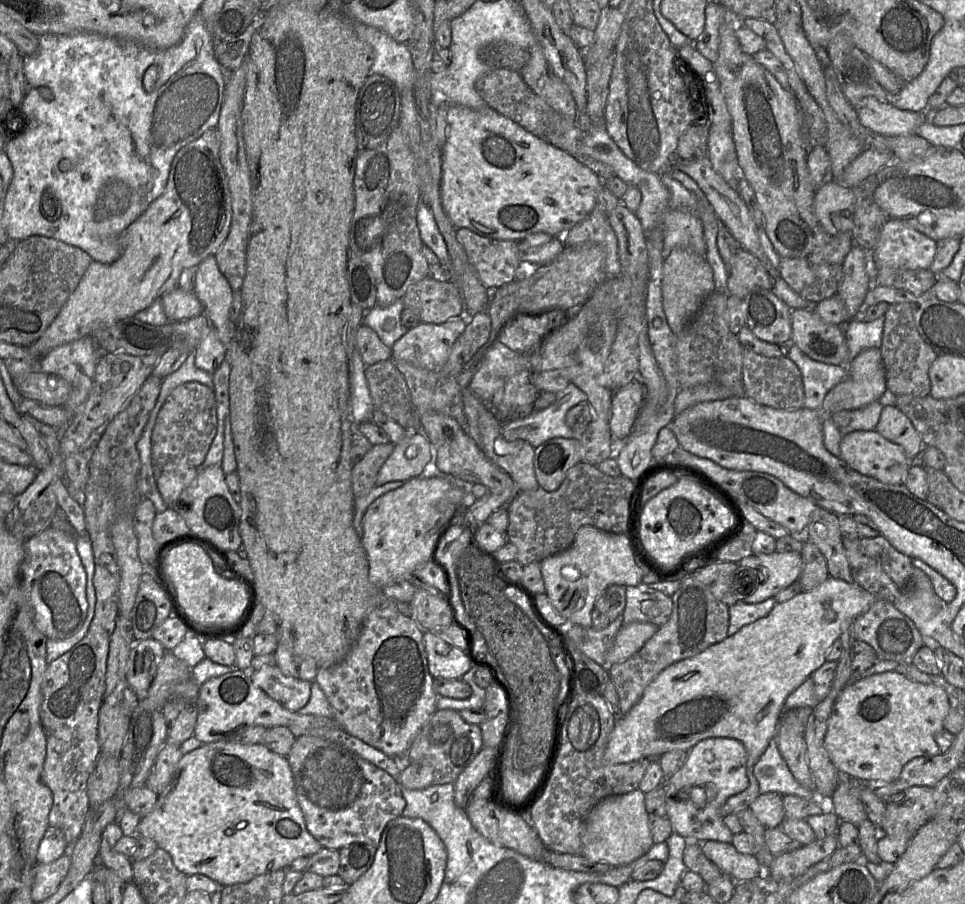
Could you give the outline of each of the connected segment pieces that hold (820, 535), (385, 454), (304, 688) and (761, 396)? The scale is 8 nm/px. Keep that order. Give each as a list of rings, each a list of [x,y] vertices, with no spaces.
[[[817,507],[811,515],[803,537],[823,554],[829,577],[848,583],[854,582],[839,529],[838,515]]]
[[[395,444],[373,445],[367,454],[352,468],[352,489],[355,500],[366,496],[375,486],[377,475],[393,452]]]
[[[276,664],[251,672],[250,679],[254,686],[290,712],[298,712],[310,699],[311,683],[284,675]]]
[[[742,348],[744,396],[768,407],[781,410],[803,408],[804,385],[798,366],[788,356],[767,357]]]

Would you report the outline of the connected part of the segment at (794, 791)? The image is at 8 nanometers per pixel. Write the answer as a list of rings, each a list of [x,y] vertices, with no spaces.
[[[773,739],[753,768],[759,783],[760,795],[770,792],[784,796],[798,796],[807,800],[818,797],[814,789],[803,787],[791,773]]]

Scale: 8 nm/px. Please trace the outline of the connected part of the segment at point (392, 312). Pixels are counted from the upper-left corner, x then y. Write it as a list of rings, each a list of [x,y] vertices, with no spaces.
[[[402,299],[386,307],[376,304],[365,312],[362,324],[375,330],[381,341],[392,348],[394,343],[408,331],[408,328],[401,322],[401,313],[404,308]]]

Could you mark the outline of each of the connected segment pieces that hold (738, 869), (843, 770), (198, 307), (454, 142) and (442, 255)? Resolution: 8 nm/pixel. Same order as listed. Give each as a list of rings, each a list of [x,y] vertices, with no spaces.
[[[703,842],[702,851],[723,875],[736,883],[753,880],[763,874],[763,868],[754,855],[742,854],[732,843]]]
[[[896,671],[883,672],[850,683],[836,700],[827,722],[824,745],[841,775],[870,785],[888,785],[896,781],[903,767],[916,757],[940,754],[935,736],[944,729],[943,721],[949,712],[945,691],[935,685],[908,680]]]
[[[175,287],[161,297],[169,321],[181,321],[204,314],[203,305],[193,291]]]
[[[450,104],[447,112],[447,123],[447,140],[441,150],[442,173],[440,196],[442,208],[456,230],[457,228],[467,228],[478,235],[496,240],[519,241],[534,233],[547,233],[563,238],[562,235],[565,235],[573,225],[585,219],[596,206],[598,193],[603,185],[603,180],[595,172],[580,163],[568,152],[537,137],[491,107],[485,106],[481,109],[474,109],[463,105]]]
[[[422,200],[417,207],[417,226],[423,244],[436,254],[442,264],[448,264],[449,253],[446,242],[439,231],[431,210]]]

